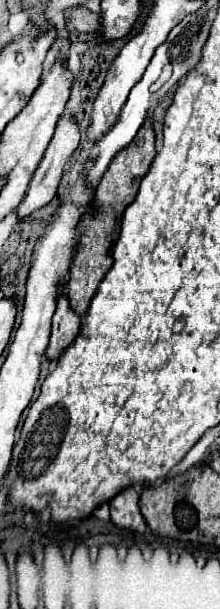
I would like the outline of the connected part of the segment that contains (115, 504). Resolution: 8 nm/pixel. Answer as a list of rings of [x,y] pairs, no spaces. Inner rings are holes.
[[[127,488],[121,494],[117,494],[111,502],[111,522],[117,528],[131,530],[133,534],[143,534],[147,524],[143,522],[143,516],[139,512],[139,494],[135,488]]]

